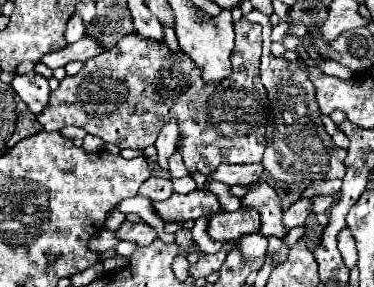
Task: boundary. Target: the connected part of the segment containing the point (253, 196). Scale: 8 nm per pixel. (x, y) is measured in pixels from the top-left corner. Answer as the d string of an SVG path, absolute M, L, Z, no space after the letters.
M257 180L247 186L245 196L239 198L243 208L255 208L261 216L261 234L263 236L277 236L283 238L287 234L287 228L281 222L281 200L275 194L275 190L263 182Z

